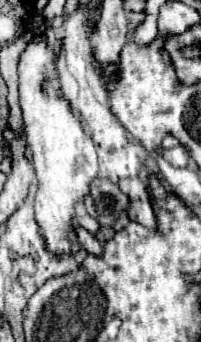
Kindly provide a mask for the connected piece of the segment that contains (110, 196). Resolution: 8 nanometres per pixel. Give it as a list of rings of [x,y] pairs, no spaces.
[[[95,179],[91,195],[85,201],[89,215],[93,215],[101,227],[115,227],[115,217],[129,209],[129,195],[125,195],[109,179]]]

